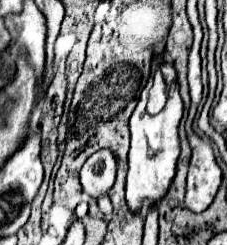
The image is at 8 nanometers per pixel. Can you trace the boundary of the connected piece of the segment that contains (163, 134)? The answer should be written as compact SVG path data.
M151 81L143 89L141 103L137 103L131 115L131 149L129 149L129 171L127 171L127 187L125 201L131 213L141 213L143 207L159 205L159 199L167 195L171 181L175 177L175 165L179 157L179 121L183 115L183 103L179 97L179 89L173 87L167 93L167 103L157 115L147 113L147 91Z

